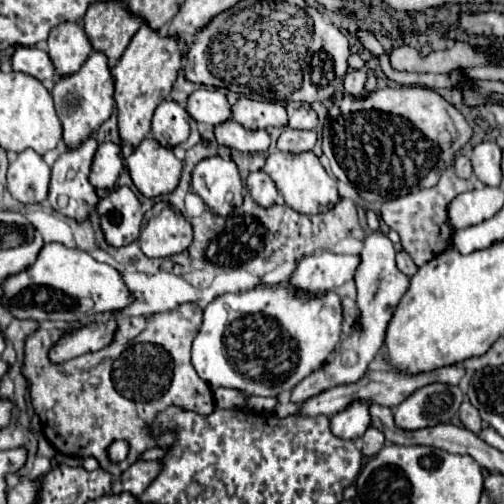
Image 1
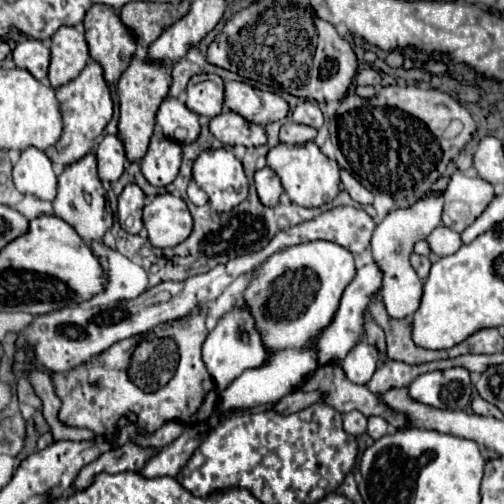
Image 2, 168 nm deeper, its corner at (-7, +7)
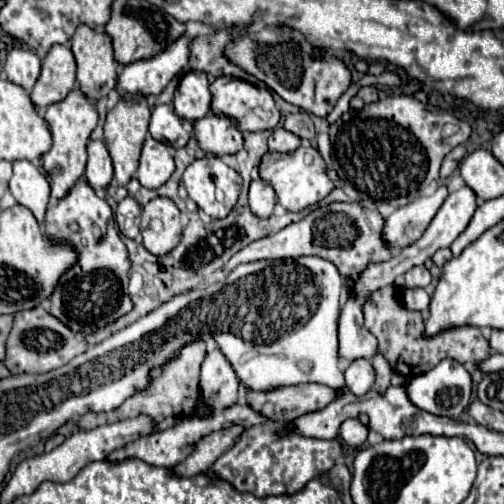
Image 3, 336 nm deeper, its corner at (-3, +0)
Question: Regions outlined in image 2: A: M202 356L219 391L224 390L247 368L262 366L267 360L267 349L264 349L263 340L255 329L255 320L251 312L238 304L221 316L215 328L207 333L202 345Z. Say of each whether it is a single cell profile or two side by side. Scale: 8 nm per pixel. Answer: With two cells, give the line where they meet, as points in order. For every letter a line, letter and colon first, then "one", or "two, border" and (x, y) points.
A: one

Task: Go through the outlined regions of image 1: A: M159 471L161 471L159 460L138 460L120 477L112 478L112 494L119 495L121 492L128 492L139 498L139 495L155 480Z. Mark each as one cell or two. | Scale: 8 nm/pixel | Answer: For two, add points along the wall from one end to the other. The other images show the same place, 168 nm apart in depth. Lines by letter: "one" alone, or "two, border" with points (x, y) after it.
A: one

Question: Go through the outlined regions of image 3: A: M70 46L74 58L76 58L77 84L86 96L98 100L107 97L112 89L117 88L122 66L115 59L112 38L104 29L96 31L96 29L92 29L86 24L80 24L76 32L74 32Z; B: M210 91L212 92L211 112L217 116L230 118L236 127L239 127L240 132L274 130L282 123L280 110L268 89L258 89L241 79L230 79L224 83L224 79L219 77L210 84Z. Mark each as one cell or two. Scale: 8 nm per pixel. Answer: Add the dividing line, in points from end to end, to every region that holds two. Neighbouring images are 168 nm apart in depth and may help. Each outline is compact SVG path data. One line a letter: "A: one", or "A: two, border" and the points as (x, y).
A: one
B: one

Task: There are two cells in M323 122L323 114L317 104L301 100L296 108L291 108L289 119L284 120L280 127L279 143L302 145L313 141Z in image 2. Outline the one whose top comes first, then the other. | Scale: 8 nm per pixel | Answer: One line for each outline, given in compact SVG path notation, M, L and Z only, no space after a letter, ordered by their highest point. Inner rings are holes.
M301 100L298 105L290 110L289 119L296 124L302 124L319 129L323 126L323 114L317 104L311 101Z
M284 120L283 126L279 130L279 143L302 145L313 141L316 138L317 129L302 124Z

